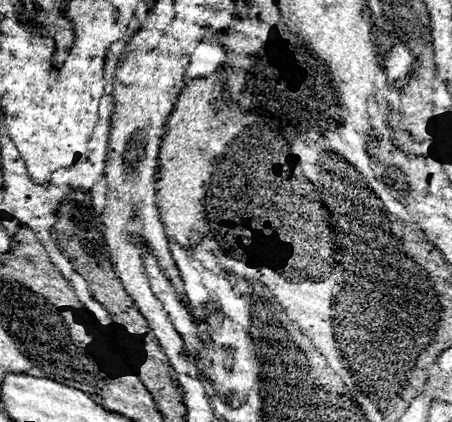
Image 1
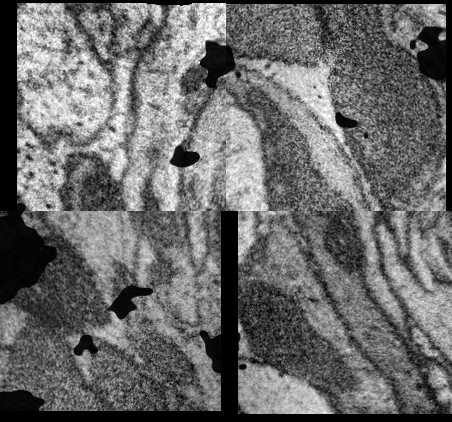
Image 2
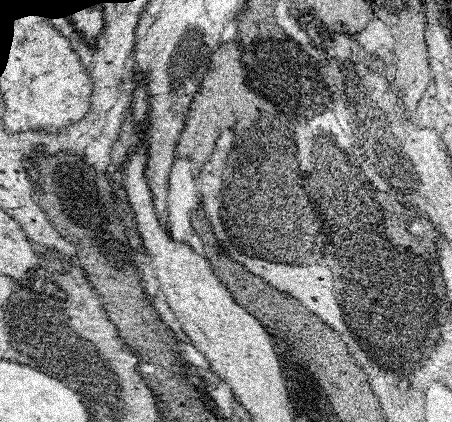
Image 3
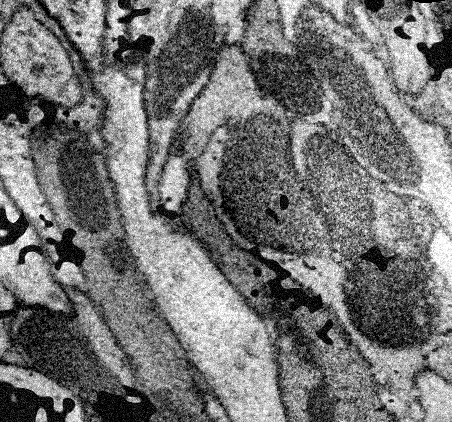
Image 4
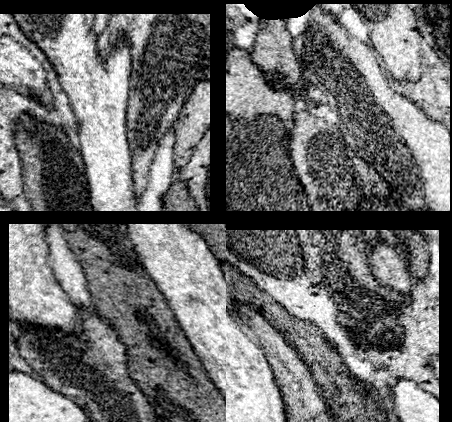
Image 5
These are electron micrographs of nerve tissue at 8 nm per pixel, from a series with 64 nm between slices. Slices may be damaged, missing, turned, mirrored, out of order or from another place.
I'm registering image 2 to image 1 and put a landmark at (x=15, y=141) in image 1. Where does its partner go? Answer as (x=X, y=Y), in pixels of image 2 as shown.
(x=23, y=124)

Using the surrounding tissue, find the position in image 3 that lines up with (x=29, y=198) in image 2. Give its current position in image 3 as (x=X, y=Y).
(x=9, y=210)

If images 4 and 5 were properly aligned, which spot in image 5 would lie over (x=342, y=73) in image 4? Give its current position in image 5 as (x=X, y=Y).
(x=344, y=81)

